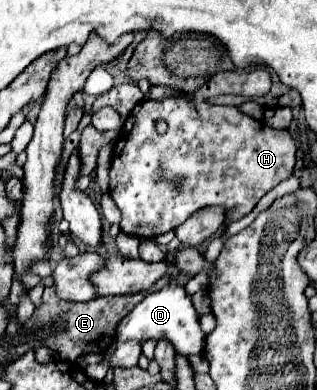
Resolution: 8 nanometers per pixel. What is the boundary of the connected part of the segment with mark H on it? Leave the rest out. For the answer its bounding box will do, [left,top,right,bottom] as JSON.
[110,69,296,239]

